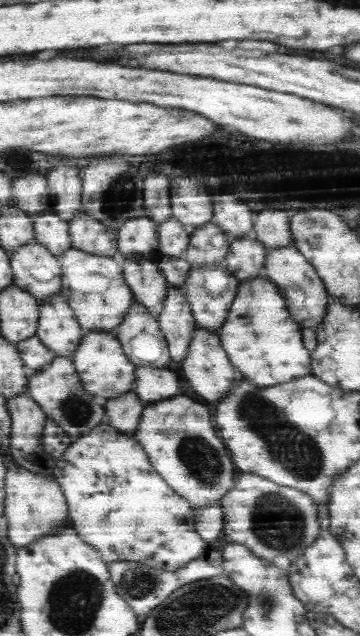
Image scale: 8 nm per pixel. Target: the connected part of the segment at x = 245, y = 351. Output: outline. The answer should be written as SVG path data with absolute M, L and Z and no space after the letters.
M266 275L242 283L228 321L220 332L240 376L272 387L313 373L313 351L304 345L303 327L293 317L284 290Z

